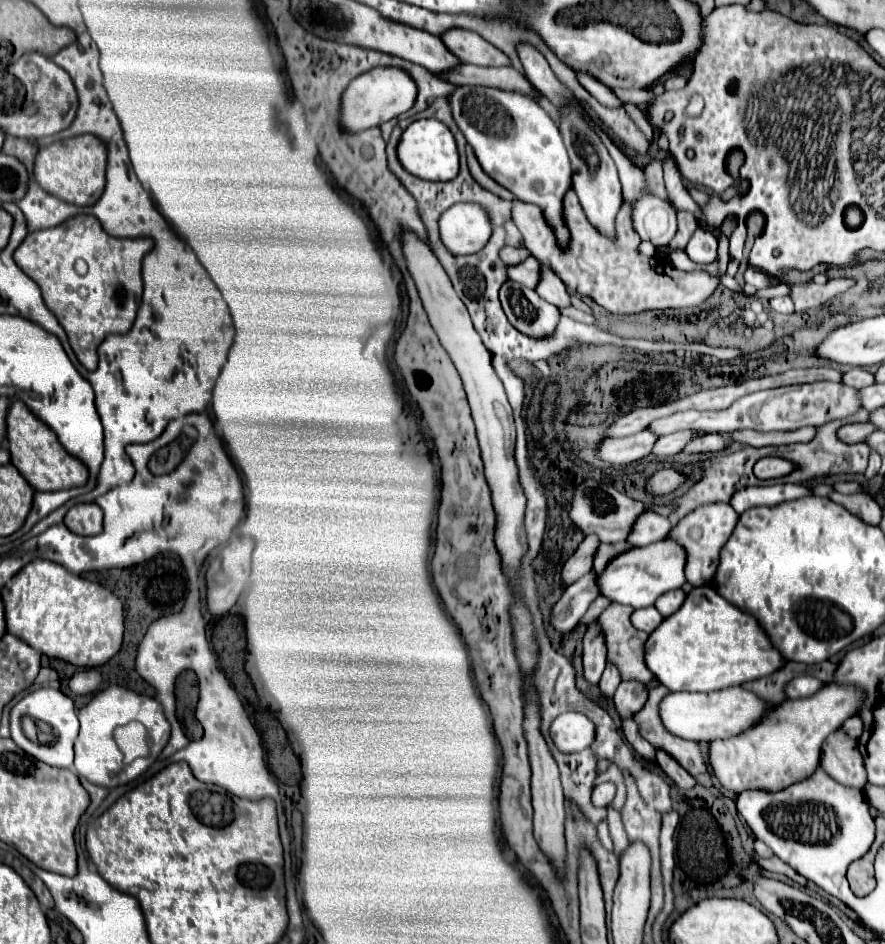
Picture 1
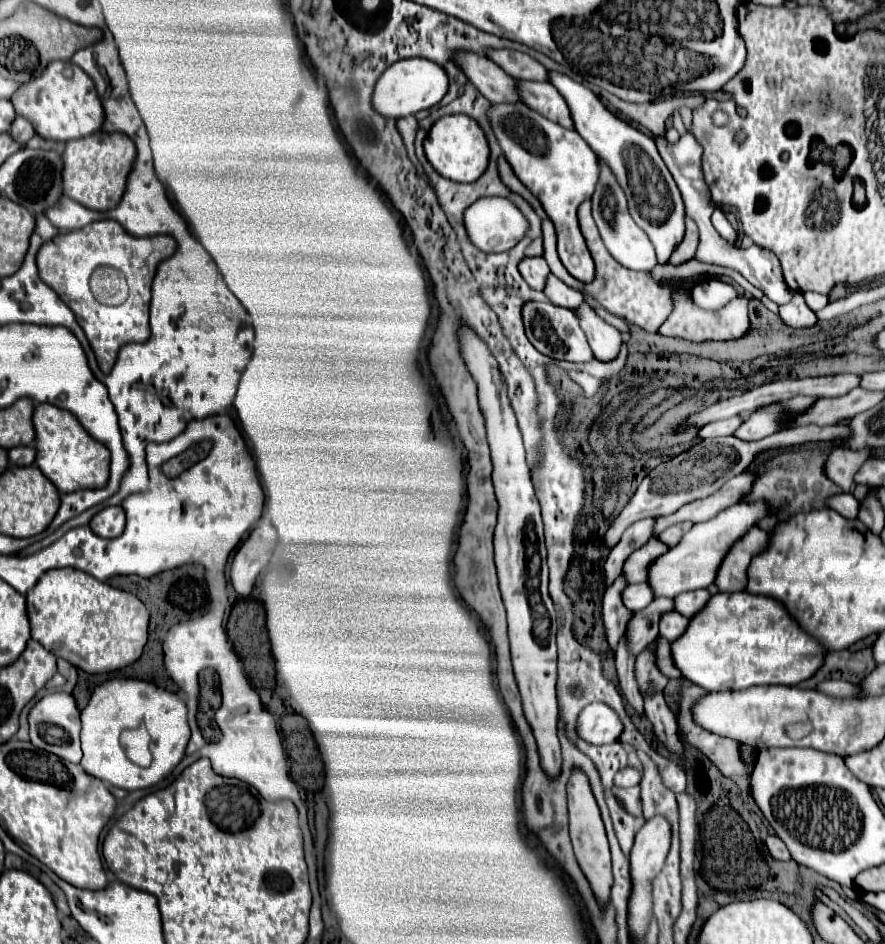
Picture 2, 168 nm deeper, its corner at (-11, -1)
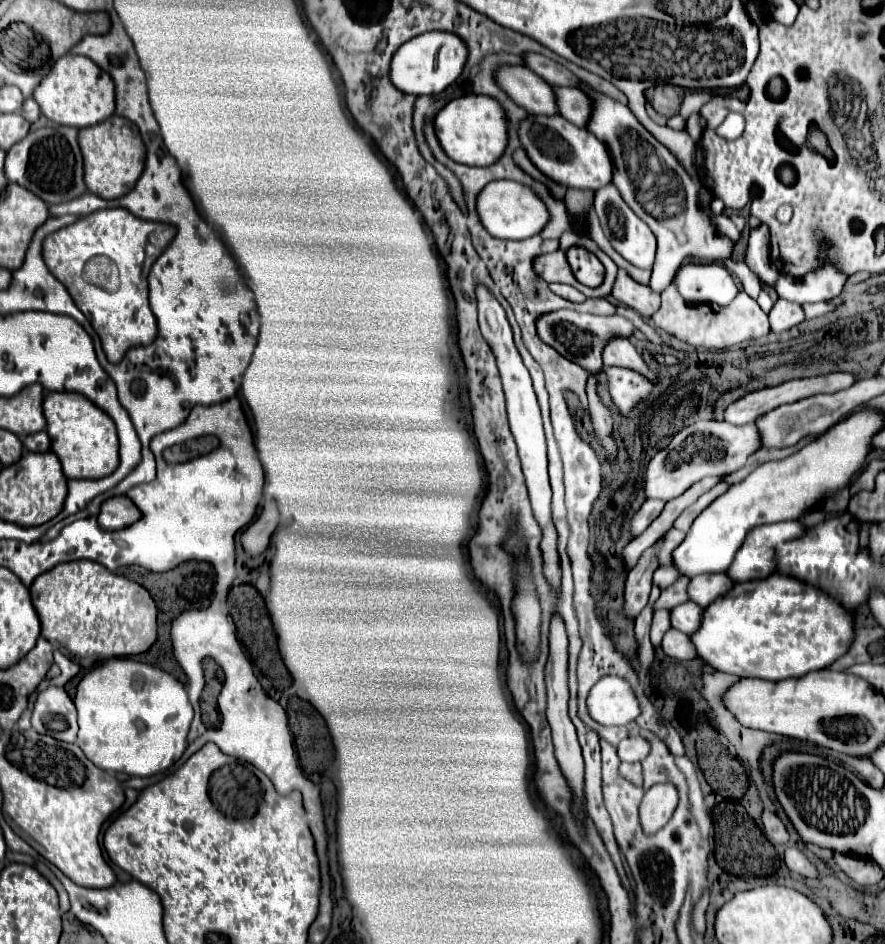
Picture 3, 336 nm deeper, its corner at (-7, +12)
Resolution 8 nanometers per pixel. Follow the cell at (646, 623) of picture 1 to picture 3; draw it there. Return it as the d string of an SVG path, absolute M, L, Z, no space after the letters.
M693 601L683 603L671 611L671 625L687 635L693 635L701 627L705 609L701 605L695 605Z

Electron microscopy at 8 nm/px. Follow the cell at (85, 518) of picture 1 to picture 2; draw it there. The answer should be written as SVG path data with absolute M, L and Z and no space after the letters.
M107 506L91 518L89 526L101 538L115 538L125 530L125 512L121 506Z

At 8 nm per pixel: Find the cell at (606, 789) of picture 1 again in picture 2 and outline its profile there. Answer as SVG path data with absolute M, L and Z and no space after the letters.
M623 768L623 770L619 770L617 776L615 776L615 786L617 786L617 788L631 788L631 786L639 784L639 780L641 780L641 776L639 776L637 770L633 770L633 768Z

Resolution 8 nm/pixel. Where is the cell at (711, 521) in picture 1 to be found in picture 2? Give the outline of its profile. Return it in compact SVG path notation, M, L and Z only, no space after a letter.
M753 526L745 536L739 538L739 542L735 542L729 548L729 552L725 554L725 558L717 570L717 576L715 576L715 584L717 584L719 592L745 590L747 566L749 566L751 558L763 546L767 546L767 532L761 530L759 526Z

